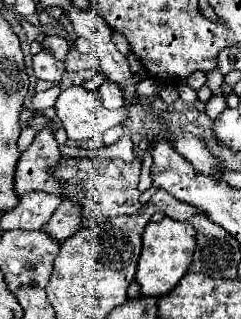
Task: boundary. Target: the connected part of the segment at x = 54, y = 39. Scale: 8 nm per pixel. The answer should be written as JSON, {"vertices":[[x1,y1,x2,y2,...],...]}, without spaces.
{"vertices":[[46,36,44,42,42,42,42,46,46,50,50,50,60,60,66,60,66,56,70,52,70,44,64,38,60,38,60,36]]}

